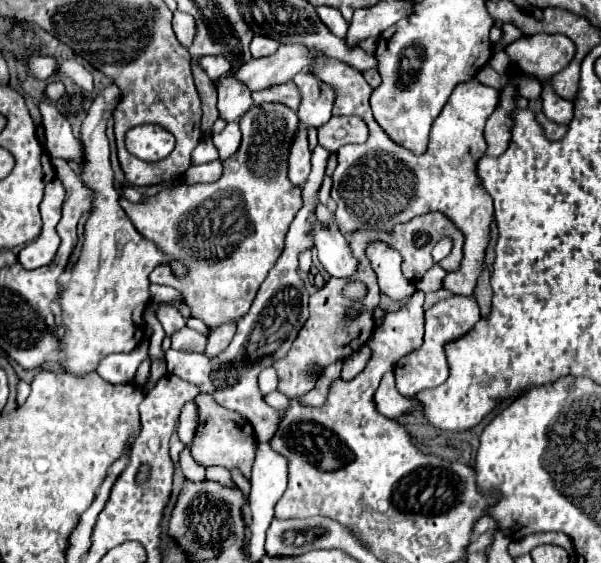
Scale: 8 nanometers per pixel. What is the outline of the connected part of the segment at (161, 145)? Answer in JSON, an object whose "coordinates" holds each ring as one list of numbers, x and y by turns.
{"coordinates":[[145,124,145,126,135,126,127,132,125,146,133,156,145,162,157,162,171,154,175,138,171,136,171,132,167,132,157,124]]}

